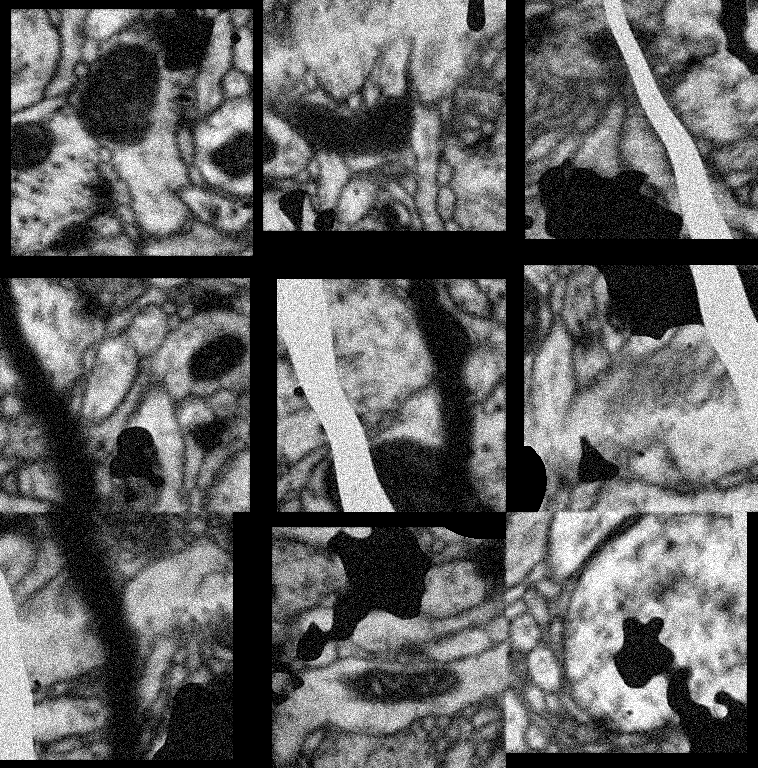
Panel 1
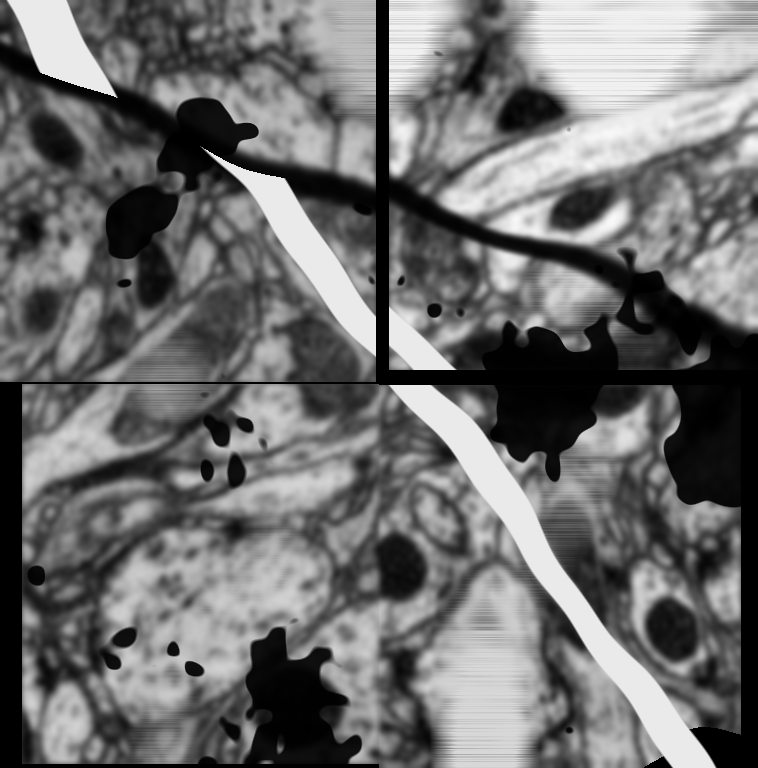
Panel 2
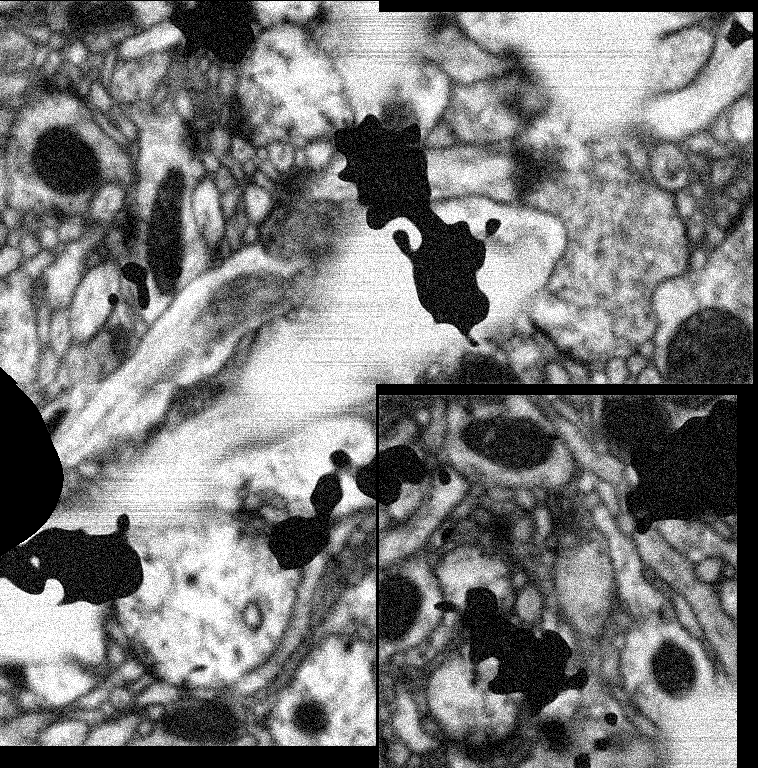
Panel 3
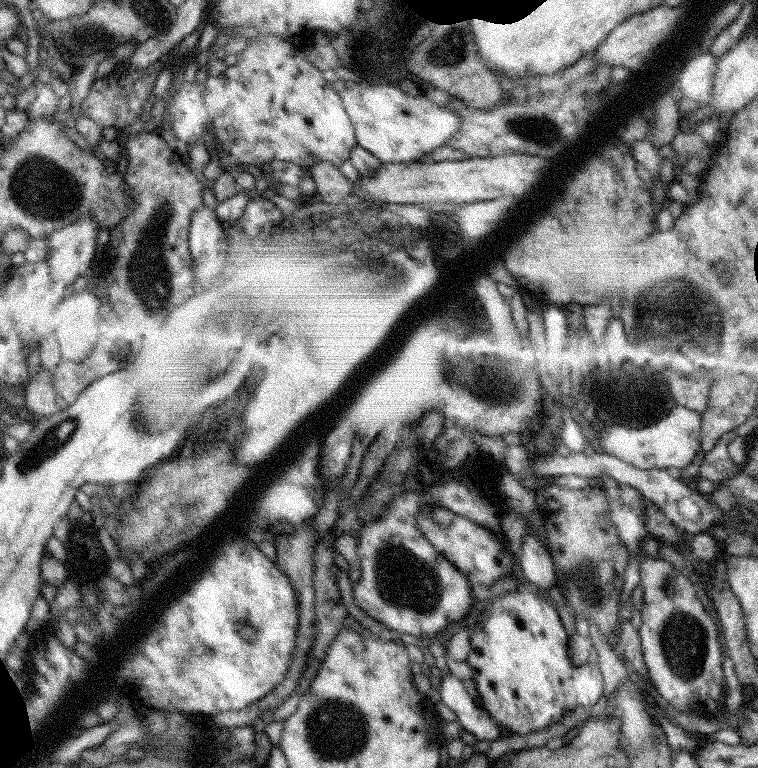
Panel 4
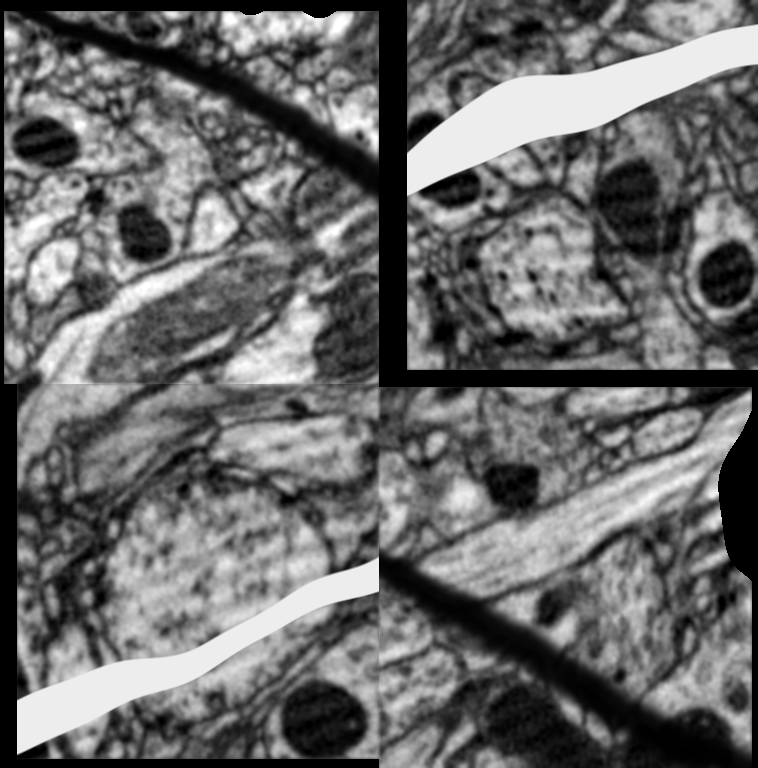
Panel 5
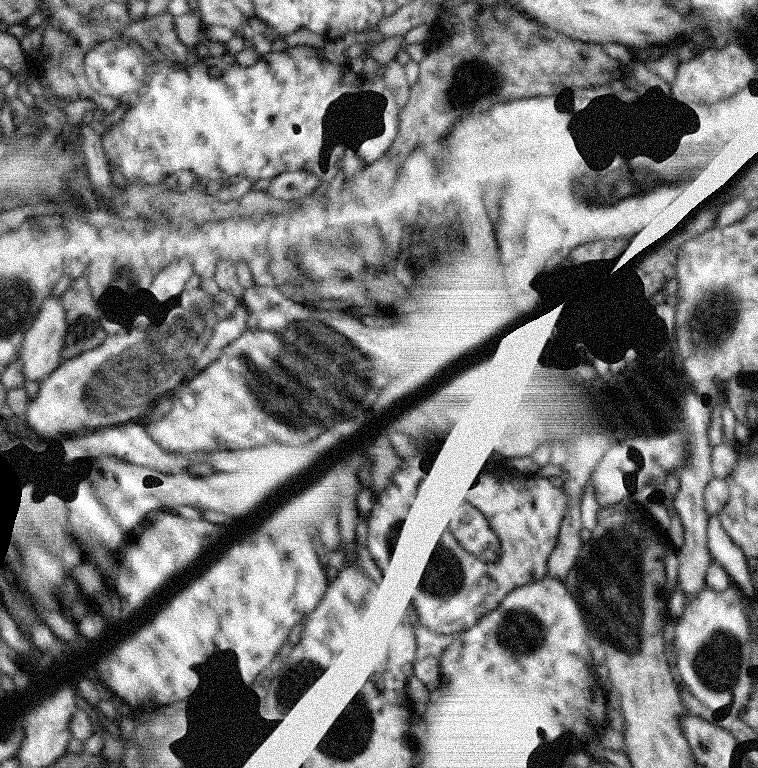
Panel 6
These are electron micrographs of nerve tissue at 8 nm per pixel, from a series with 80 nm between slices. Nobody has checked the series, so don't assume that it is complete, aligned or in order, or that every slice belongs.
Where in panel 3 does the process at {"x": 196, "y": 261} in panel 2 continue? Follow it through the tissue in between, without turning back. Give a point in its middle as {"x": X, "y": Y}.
{"x": 206, "y": 200}

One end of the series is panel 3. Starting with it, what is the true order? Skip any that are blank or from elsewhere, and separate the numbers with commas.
3, 4, 5, 2, 6, 1

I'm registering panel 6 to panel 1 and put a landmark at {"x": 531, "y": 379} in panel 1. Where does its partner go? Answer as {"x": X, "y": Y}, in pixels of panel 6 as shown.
{"x": 16, "y": 356}

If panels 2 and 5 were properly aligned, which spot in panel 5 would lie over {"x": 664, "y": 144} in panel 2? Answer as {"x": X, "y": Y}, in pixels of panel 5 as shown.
{"x": 619, "y": 524}

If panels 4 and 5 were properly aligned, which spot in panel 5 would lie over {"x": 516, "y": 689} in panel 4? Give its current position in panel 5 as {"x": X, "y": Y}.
{"x": 529, "y": 287}

